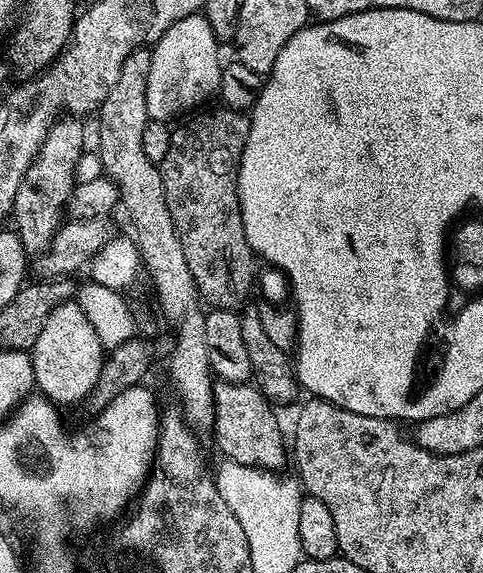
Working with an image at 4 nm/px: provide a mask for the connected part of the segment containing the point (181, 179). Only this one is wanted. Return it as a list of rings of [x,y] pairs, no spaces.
[[[226,106],[218,107],[212,112],[200,111],[195,114],[200,116],[192,115],[187,118],[192,120],[184,119],[178,126],[172,127],[169,154],[165,154],[159,173],[165,182],[165,202],[169,202],[169,214],[173,214],[177,234],[181,238],[181,250],[185,250],[185,262],[189,262],[200,297],[206,303],[208,300],[212,309],[239,310],[248,303],[247,295],[257,280],[257,257],[245,238],[239,205],[239,159],[243,156],[251,122],[244,113],[234,112]]]

